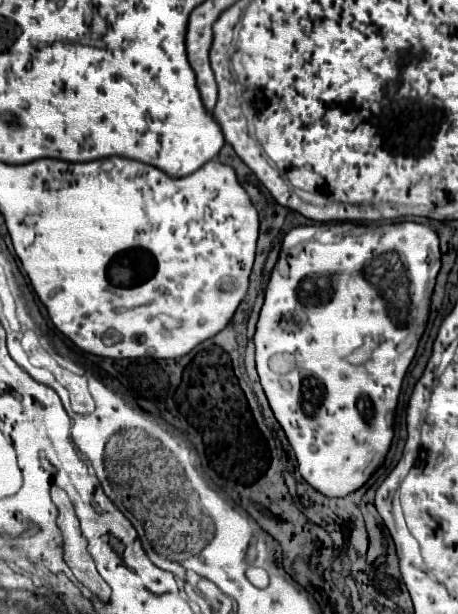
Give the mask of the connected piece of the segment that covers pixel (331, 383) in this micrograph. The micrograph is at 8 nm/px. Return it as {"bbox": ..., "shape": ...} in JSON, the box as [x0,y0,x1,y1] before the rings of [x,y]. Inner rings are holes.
{"bbox":[253,221,441,498],"shape":[[[347,221],[315,223],[313,226],[297,226],[291,232],[287,232],[287,236],[283,238],[281,248],[283,248],[283,254],[279,252],[279,260],[277,260],[273,272],[271,272],[269,288],[265,292],[265,304],[263,304],[259,322],[257,322],[257,332],[253,336],[253,342],[255,348],[257,348],[257,352],[255,352],[257,372],[259,372],[259,378],[261,378],[261,386],[267,394],[269,406],[271,406],[277,422],[285,430],[285,436],[287,436],[289,444],[295,450],[295,456],[297,456],[297,462],[299,462],[299,472],[301,472],[303,480],[309,486],[313,486],[317,492],[321,492],[323,496],[345,498],[345,496],[353,494],[355,490],[359,490],[361,486],[367,484],[367,480],[383,464],[383,460],[385,460],[385,456],[391,448],[395,408],[397,408],[397,400],[399,400],[399,394],[401,394],[403,378],[405,378],[405,374],[407,374],[407,370],[409,370],[409,366],[411,366],[411,362],[417,354],[419,340],[421,340],[421,336],[427,328],[427,320],[429,320],[429,312],[431,312],[431,296],[433,296],[433,288],[435,288],[435,282],[437,282],[437,274],[441,270],[439,234],[428,222],[398,221],[393,223],[370,223],[367,226]],[[365,338],[371,338],[377,346],[371,350],[371,356],[365,362],[353,364],[347,356],[357,352],[359,348],[363,348]]]}

